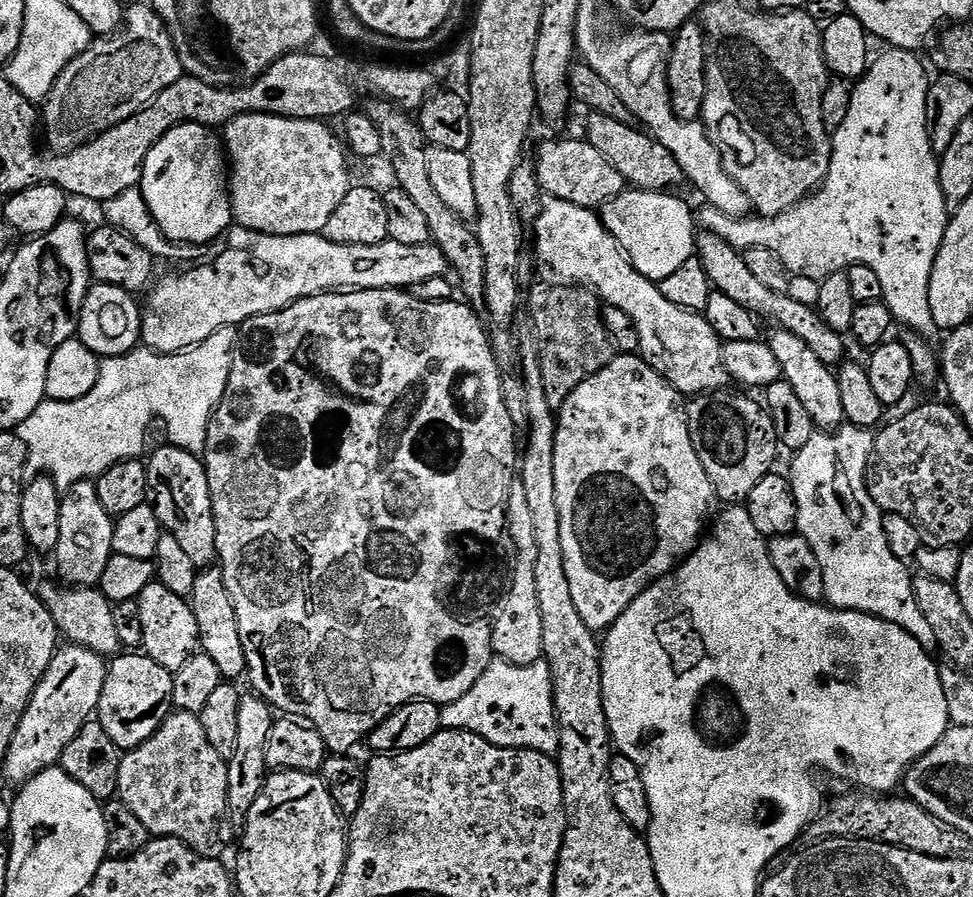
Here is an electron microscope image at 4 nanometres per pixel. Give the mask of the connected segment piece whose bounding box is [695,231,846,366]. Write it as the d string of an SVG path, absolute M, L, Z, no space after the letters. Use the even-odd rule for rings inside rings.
M701 231L696 238L695 255L702 262L715 291L726 294L726 298L734 298L734 302L739 302L741 306L750 309L753 316L763 318L765 321L773 320L777 329L798 334L798 338L802 338L802 342L806 342L806 346L810 346L810 350L814 350L814 354L818 354L818 358L822 358L822 362L826 362L829 366L845 363L845 337L830 326L826 326L826 322L815 307L796 302L788 292L775 292L769 290L767 286L762 286L762 282L758 282L758 277L746 267L743 255L732 248L730 242L718 238L718 234L713 232Z

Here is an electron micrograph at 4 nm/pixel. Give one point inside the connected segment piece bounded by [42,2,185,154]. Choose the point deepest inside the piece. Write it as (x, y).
(115, 77)

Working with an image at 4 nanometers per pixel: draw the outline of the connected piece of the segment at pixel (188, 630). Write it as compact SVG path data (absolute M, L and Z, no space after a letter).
M159 582L146 586L146 590L142 590L138 599L142 610L143 651L154 662L158 662L158 666L162 666L168 672L175 674L182 666L186 666L186 662L190 662L192 656L201 651L198 618L194 618L192 605L185 597L174 594L174 590L170 590L165 584Z

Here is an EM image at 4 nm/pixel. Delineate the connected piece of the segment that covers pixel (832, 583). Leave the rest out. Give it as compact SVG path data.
M850 423L835 430L816 430L806 446L795 449L792 460L792 493L798 506L799 535L814 546L822 562L824 600L831 607L865 612L894 626L902 626L922 647L936 648L934 626L926 623L914 596L909 565L894 558L886 542L884 513L868 493L868 459L872 456L873 433Z

